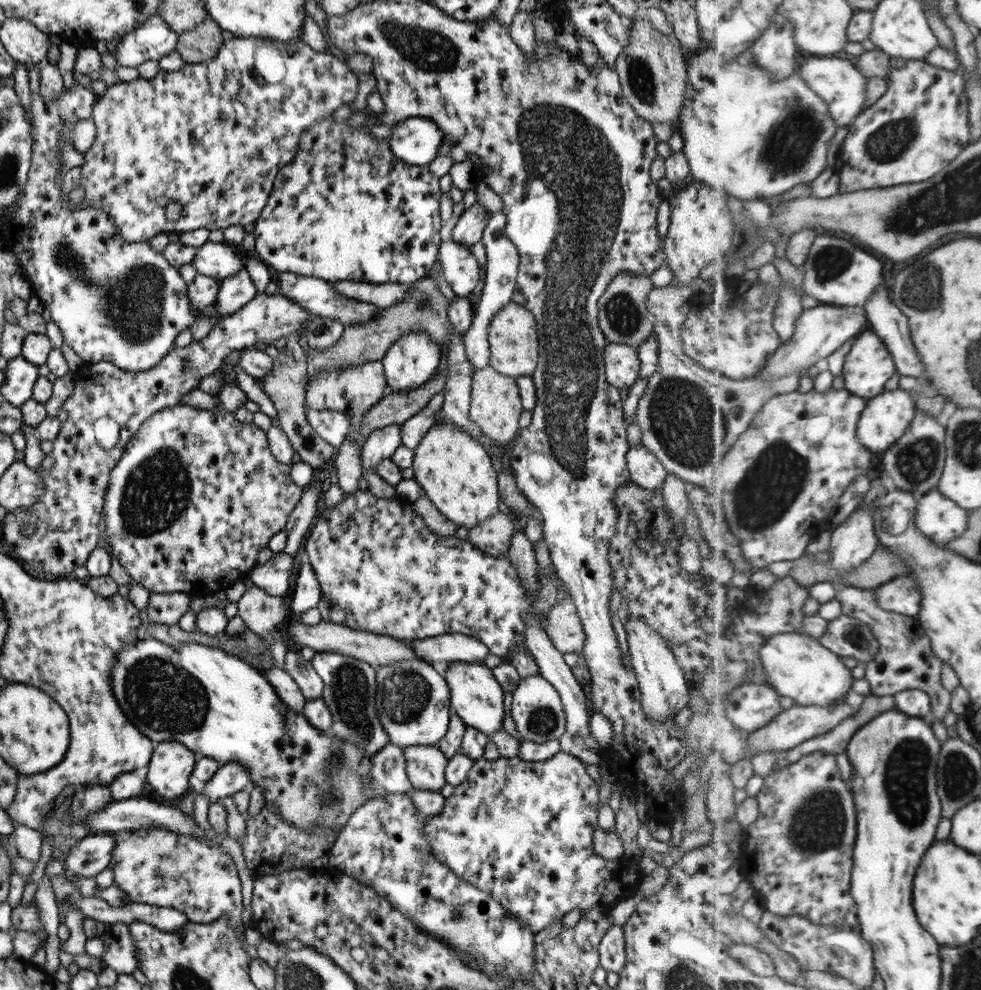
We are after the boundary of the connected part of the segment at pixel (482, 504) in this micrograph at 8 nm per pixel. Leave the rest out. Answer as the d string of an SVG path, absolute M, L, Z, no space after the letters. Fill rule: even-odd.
M452 421L435 424L415 448L415 480L432 504L457 526L472 528L498 512L499 486L488 450Z

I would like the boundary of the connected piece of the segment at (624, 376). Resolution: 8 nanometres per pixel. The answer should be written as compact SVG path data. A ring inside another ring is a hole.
M606 341L603 352L606 381L617 389L630 389L638 381L641 360L638 349L628 344Z

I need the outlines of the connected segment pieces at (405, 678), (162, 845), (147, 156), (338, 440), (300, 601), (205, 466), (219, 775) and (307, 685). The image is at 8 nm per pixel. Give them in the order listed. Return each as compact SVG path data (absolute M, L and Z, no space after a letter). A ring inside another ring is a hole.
M402 661L402 663L385 664L374 667L378 684L377 714L389 742L396 746L435 745L448 731L450 716L454 713L450 702L450 687L441 671L424 661Z
M138 829L138 830L121 830L117 833L116 844L112 851L112 857L110 857L110 863L108 868L112 868L114 871L114 885L120 887L128 896L131 898L131 902L138 904L149 904L158 907L168 907L179 910L184 913L190 923L210 923L218 920L222 914L229 915L229 926L232 927L243 927L244 923L240 914L242 914L242 893L241 893L241 882L238 877L238 870L232 860L232 858L224 851L224 849L214 846L214 843L210 839L196 838L186 834L172 833L171 830L166 829Z
M234 37L233 39L223 41L219 51L216 53L216 56L209 61L203 63L186 63L180 70L174 72L168 71L160 71L155 77L145 79L142 77L138 77L133 81L125 82L120 81L119 83L110 85L104 94L97 98L97 102L94 103L94 110L92 110L92 122L96 125L96 140L94 140L94 148L90 148L90 152L84 153L84 164L80 166L80 170L82 171L82 176L80 176L80 187L84 188L85 196L82 204L87 204L87 206L96 206L98 209L103 210L107 217L117 226L118 235L124 239L124 241L128 243L132 242L149 242L154 236L158 234L170 234L177 233L182 234L189 231L198 230L199 228L207 228L207 230L223 230L224 228L228 228L229 226L236 226L240 224L242 226L246 226L246 224L250 224L250 222L255 222L255 220L260 216L262 209L266 206L267 200L269 199L274 180L276 180L276 176L279 174L281 169L284 169L292 160L295 158L296 153L298 152L298 144L300 143L300 138L302 134L308 128L314 127L314 125L320 123L323 119L330 117L339 107L343 106L343 104L352 103L358 94L358 77L357 73L354 73L351 68L346 64L345 60L336 52L330 53L318 53L314 51L309 45L304 43L304 41L300 38L299 40L294 40L291 42L282 42L282 41L272 41L270 38L256 38L256 37ZM169 200L178 200L180 204L184 207L184 211L182 217L176 221L169 221L165 215L165 206L168 204Z
M306 409L307 421L314 432L337 450L345 441L351 427L351 418L343 412L334 410Z
M307 559L302 560L295 578L296 586L294 586L294 594L290 600L289 611L300 616L312 608L317 608L320 598L322 598L321 587L316 579L316 573Z
M182 402L180 405L166 407L147 418L135 435L128 441L116 466L111 470L109 485L103 501L103 521L105 529L103 540L112 548L111 553L128 571L136 583L142 584L150 593L185 593L192 597L205 599L219 591L226 590L252 572L257 564L258 553L268 546L269 540L285 530L290 513L295 509L304 491L290 477L291 465L278 462L271 453L267 432L254 423L242 423L233 413L220 404L212 410L200 410Z
M226 763L218 768L215 775L205 784L202 792L208 796L212 804L242 789L249 789L251 784L251 776L246 767L238 763Z
M297 649L285 655L284 670L296 681L307 701L321 698L323 680L310 661L304 660Z

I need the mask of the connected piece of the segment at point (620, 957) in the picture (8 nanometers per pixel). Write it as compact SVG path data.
M612 924L602 937L599 947L599 963L608 972L619 972L626 962L624 929Z

